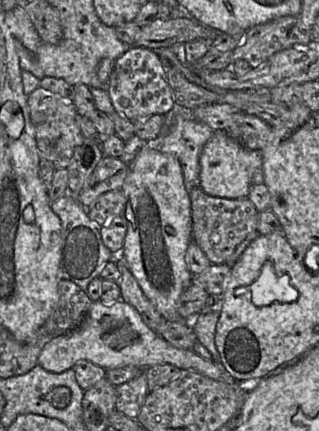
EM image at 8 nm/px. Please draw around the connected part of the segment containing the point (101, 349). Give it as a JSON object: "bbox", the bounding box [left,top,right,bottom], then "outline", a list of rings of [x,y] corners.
{"bbox":[38,299,234,382],"outline":[[[121,299],[103,304],[100,300],[92,302],[89,311],[75,330],[54,338],[48,342],[38,356],[38,365],[53,373],[62,373],[79,360],[88,360],[105,370],[136,366],[146,369],[158,364],[172,364],[180,370],[193,370],[209,378],[225,382],[234,382],[220,363],[206,360],[193,350],[179,349],[151,330],[139,313]]]}

